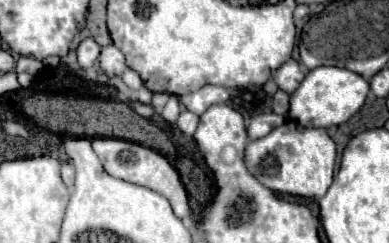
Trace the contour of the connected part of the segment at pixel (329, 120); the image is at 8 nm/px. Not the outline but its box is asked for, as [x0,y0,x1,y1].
[288,66,370,128]

